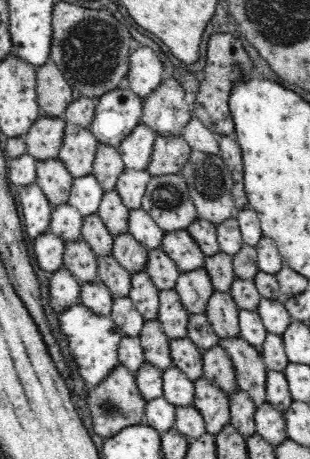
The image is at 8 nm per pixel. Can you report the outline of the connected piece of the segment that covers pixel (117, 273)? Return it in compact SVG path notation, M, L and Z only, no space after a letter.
M99 255L97 257L99 282L104 284L115 298L129 296L132 283L129 270L126 270L113 255Z

